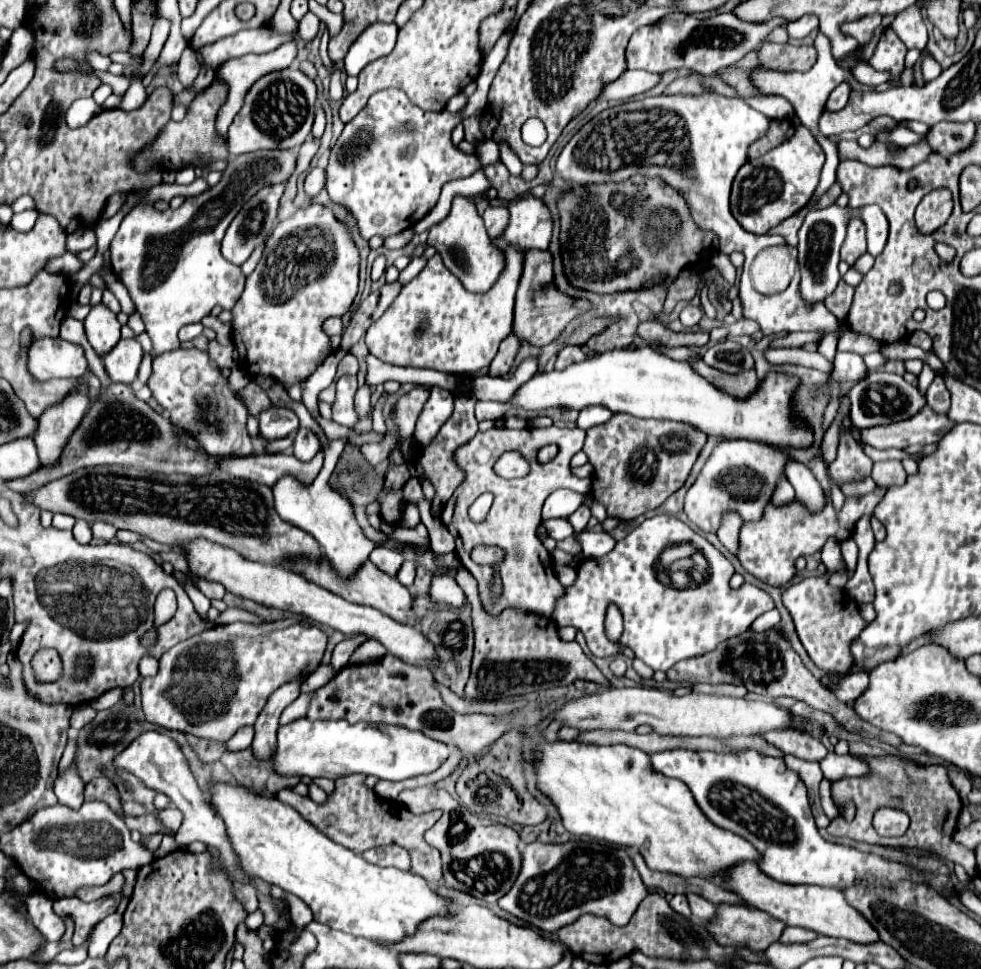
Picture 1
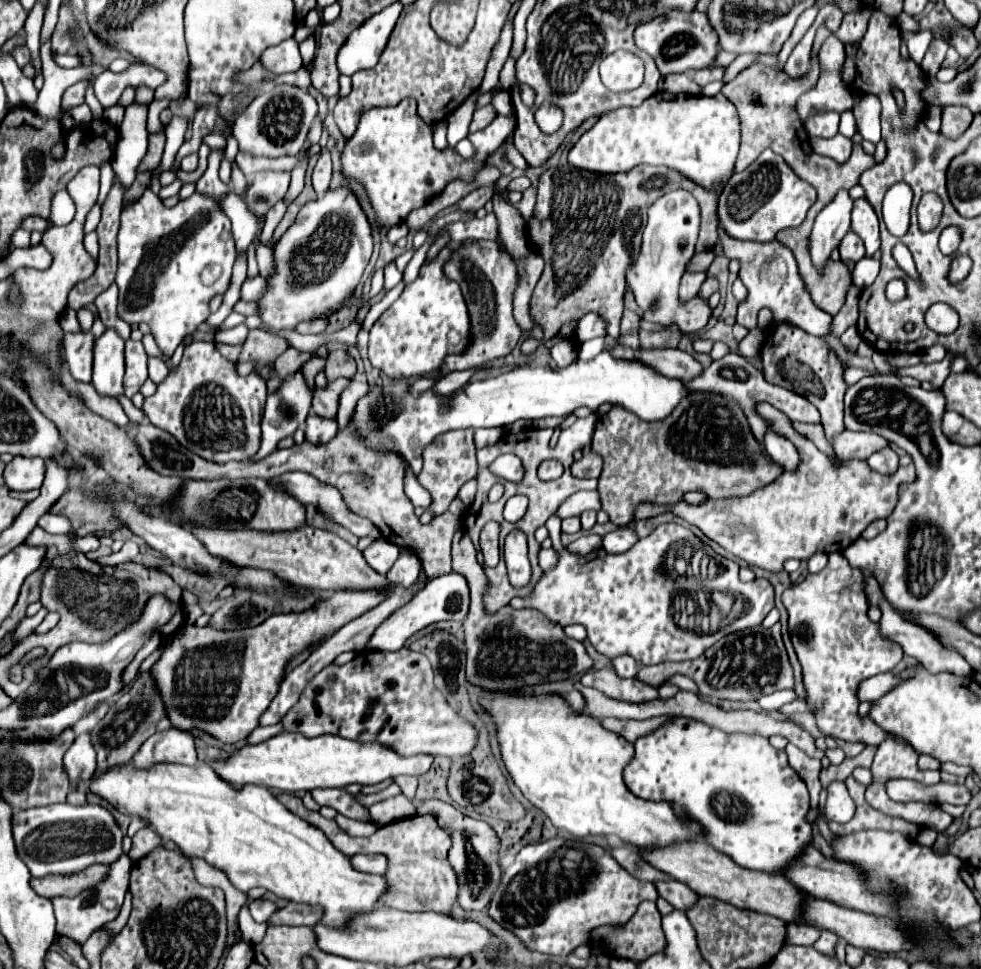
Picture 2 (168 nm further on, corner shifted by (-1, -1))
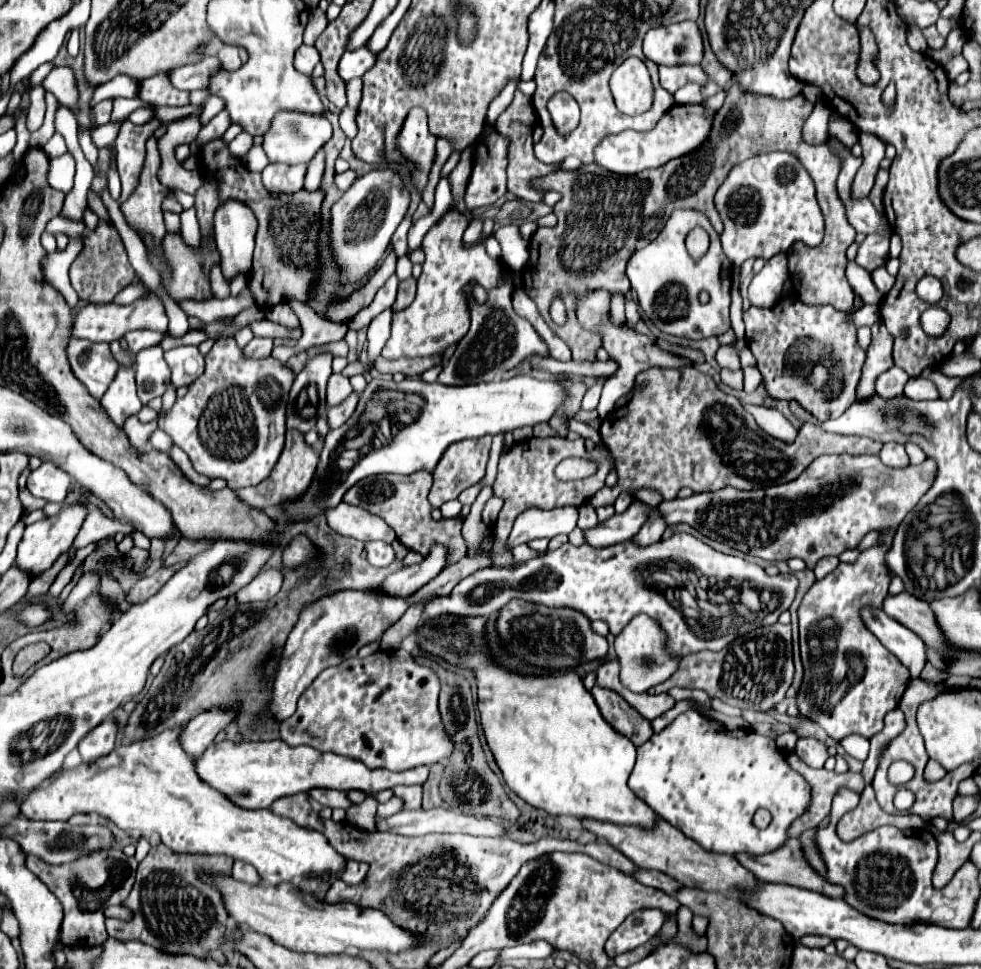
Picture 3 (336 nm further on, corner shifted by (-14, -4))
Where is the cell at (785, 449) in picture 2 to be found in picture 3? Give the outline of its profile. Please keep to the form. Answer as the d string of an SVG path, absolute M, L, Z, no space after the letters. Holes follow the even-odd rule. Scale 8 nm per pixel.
M743 403L743 409L753 415L753 419L757 421L757 425L759 425L767 435L771 435L771 437L775 437L775 439L783 439L785 443L791 443L791 439L795 439L797 431L795 431L793 425L787 421L787 417L785 417L781 411L777 411L775 407Z

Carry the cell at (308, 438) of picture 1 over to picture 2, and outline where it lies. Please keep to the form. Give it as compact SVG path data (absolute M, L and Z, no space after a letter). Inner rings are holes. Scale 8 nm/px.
M310 414L306 420L306 442L318 446L330 442L338 434L336 420L322 420L320 416Z

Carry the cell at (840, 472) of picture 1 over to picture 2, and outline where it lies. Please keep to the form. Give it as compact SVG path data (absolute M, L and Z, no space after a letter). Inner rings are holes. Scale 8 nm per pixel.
M780 324L778 328L768 326L768 338L760 350L760 356L762 356L764 378L770 384L790 388L790 380L792 380L792 390L806 396L820 410L822 424L826 430L826 438L832 440L834 436L838 436L840 432L846 430L844 428L846 384L842 380L844 366L830 352L830 348L826 346L826 342L822 338L810 336L810 334L806 334L794 326L788 326L788 324Z

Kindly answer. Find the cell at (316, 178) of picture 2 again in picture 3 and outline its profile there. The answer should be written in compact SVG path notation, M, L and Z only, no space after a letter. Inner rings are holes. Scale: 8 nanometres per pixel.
M349 169L349 171L345 171L345 173L337 173L337 175L335 175L335 183L337 183L337 187L339 187L341 191L347 191L355 179L357 179L357 173L355 173L353 169Z

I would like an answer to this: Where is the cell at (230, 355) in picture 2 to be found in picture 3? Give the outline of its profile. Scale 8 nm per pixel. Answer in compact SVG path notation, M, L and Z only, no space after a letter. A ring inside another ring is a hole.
M255 337L243 351L245 355L253 355L253 357L267 357L271 355L273 349L273 339L265 339L265 337Z

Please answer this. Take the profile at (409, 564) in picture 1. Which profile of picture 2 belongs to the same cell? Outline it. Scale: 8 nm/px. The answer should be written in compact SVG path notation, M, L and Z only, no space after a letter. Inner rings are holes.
M402 554L396 564L390 568L390 572L386 574L388 580L394 584L394 586L400 586L400 588L408 588L420 574L420 560L416 556L406 556Z

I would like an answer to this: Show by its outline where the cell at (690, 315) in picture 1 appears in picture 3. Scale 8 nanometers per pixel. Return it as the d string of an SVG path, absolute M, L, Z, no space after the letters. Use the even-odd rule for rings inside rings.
M675 211L663 231L653 239L647 247L635 251L625 269L631 287L639 297L639 305L653 325L675 337L687 339L705 339L723 335L729 323L729 291L731 291L731 261L723 255L719 235L711 227L709 219L699 211ZM693 227L703 227L709 237L711 245L709 251L701 259L691 259L685 249L685 237ZM699 293L709 293L709 301L701 303Z

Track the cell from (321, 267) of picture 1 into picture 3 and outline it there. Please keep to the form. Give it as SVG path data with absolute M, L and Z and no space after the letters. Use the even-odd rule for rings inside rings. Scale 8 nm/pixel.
M373 169L359 177L331 209L331 247L343 273L343 285L363 279L383 257L391 235L403 221L411 195L395 169Z

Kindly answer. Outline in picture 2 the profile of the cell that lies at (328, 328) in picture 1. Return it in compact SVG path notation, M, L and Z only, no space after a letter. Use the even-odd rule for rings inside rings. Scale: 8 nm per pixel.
M314 318L314 320L302 322L296 332L300 332L300 334L320 334L328 328L328 324L330 324L328 318Z

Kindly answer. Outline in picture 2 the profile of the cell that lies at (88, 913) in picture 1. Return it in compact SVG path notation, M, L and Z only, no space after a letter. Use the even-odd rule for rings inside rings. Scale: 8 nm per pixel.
M120 856L118 864L110 866L110 880L106 880L106 884L100 884L98 888L92 888L92 892L82 892L82 896L74 896L74 898L54 898L54 914L56 914L56 932L60 936L66 936L70 940L74 940L76 944L84 944L88 940L88 936L102 924L112 922L118 912L120 906L124 902L124 892L128 888L128 878L130 878L130 870L132 870L132 860L128 856Z

